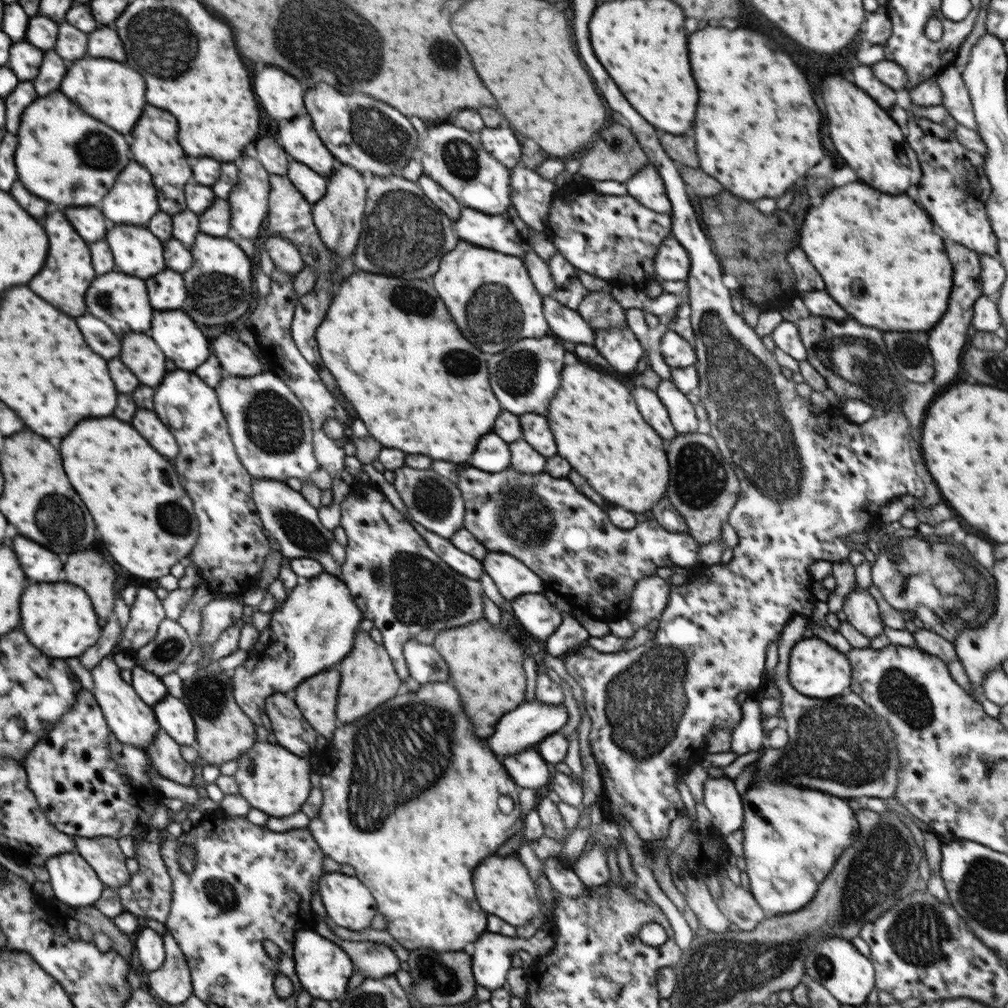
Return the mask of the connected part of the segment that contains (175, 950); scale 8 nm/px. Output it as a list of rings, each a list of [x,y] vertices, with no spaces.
[[[170,933],[164,936],[165,958],[162,966],[150,973],[148,985],[169,1005],[180,1004],[193,994],[192,976],[184,953]]]

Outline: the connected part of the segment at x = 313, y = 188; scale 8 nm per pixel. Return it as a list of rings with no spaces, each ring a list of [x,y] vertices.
[[[292,157],[289,158],[289,161],[290,164],[285,175],[311,205],[318,202],[325,195],[327,178]]]

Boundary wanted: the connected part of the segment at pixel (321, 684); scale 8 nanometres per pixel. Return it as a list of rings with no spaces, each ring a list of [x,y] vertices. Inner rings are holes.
[[[326,670],[320,676],[304,680],[293,692],[296,706],[308,720],[308,724],[327,740],[338,728],[336,726],[336,702],[340,688],[340,670]]]

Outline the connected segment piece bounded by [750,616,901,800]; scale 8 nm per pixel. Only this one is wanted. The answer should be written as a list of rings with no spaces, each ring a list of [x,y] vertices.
[[[796,616],[782,629],[778,638],[778,664],[776,665],[776,687],[781,692],[783,726],[788,732],[788,744],[782,750],[766,746],[761,756],[753,763],[756,771],[750,778],[750,785],[765,781],[783,781],[796,787],[815,789],[843,799],[860,797],[888,799],[895,796],[899,786],[900,756],[896,746],[896,735],[884,717],[876,716],[860,695],[849,690],[840,696],[828,699],[815,699],[800,694],[791,684],[787,675],[789,656],[792,647],[805,638],[808,631],[806,617]]]

